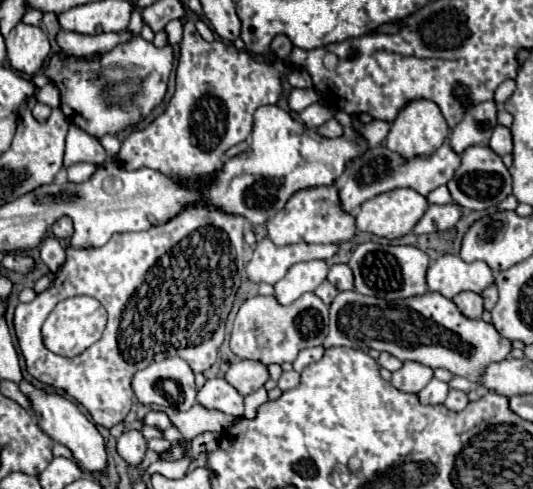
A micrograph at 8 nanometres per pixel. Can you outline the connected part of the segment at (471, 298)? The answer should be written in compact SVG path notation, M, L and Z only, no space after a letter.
M460 292L454 296L454 304L462 310L468 318L480 318L484 312L484 300L476 292Z

